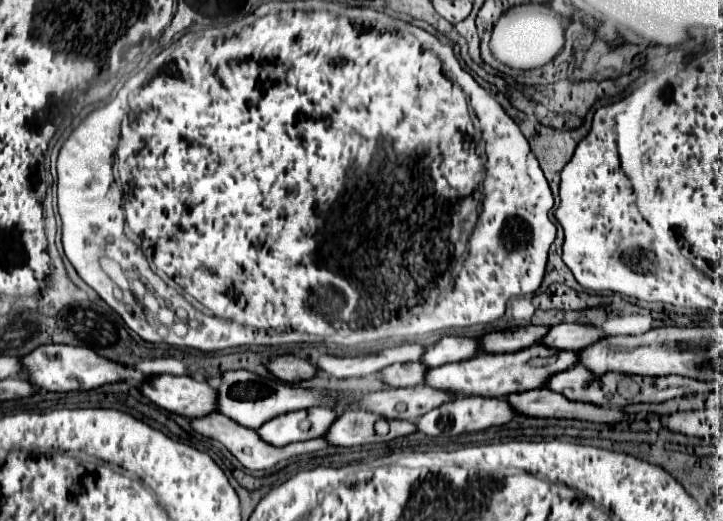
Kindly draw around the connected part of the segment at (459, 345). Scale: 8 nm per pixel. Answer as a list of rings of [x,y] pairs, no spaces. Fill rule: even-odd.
[[[444,337],[440,343],[426,349],[422,363],[426,363],[428,367],[456,363],[476,357],[480,353],[478,349],[480,349],[478,337]]]

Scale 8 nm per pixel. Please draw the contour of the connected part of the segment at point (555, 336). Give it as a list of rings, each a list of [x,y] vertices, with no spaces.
[[[560,323],[550,329],[550,333],[542,339],[544,345],[556,349],[584,349],[594,345],[596,341],[604,339],[606,333],[594,325],[580,325],[580,323]]]

